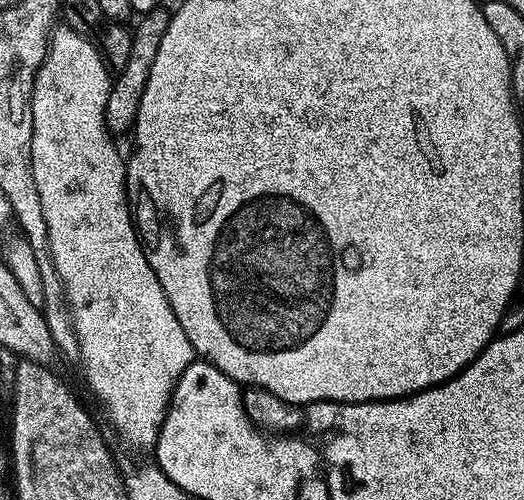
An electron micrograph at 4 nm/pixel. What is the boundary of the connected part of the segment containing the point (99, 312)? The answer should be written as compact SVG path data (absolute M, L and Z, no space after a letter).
M67 26L54 27L49 37L49 49L45 52L43 62L37 71L33 83L33 137L31 158L33 159L33 173L35 186L39 186L39 202L43 202L43 218L47 218L47 238L49 249L55 258L55 268L59 270L59 278L63 278L69 299L69 309L73 315L75 334L79 338L81 359L79 367L85 371L85 380L89 383L94 394L101 399L101 404L109 414L114 426L133 444L145 448L156 445L157 436L161 432L161 424L165 420L165 411L169 408L169 398L177 379L195 363L195 353L191 342L187 342L187 334L183 334L183 326L179 326L179 318L175 318L175 310L171 310L171 302L167 302L167 294L163 294L163 286L159 286L159 278L155 278L155 270L151 270L151 262L147 262L137 234L137 225L133 223L133 213L125 195L125 166L123 156L117 153L113 145L111 134L105 128L105 111L107 110L107 94L111 83L111 69L105 65L105 60L87 42L87 38L80 36L75 30Z

